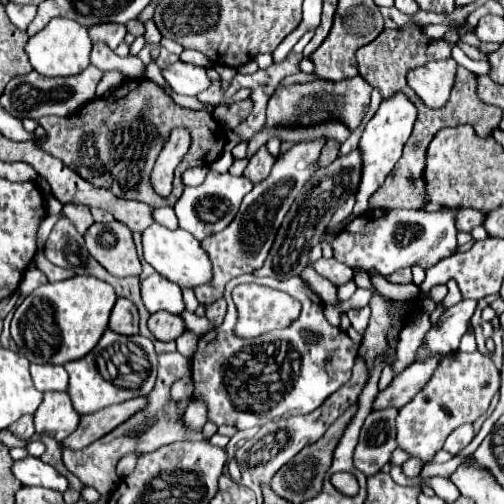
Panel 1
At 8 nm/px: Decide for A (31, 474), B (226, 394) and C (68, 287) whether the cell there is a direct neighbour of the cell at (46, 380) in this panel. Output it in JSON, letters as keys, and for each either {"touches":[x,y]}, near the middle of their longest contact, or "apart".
{"A":"apart","B":"apart","C":{"touches":[47,363]}}

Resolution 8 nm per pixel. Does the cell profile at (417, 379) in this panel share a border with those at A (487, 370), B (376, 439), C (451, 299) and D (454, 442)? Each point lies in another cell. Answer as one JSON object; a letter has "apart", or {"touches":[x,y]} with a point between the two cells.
{"A":{"touches":[424,385]},"B":{"touches":[386,407]},"C":"apart","D":"apart"}

